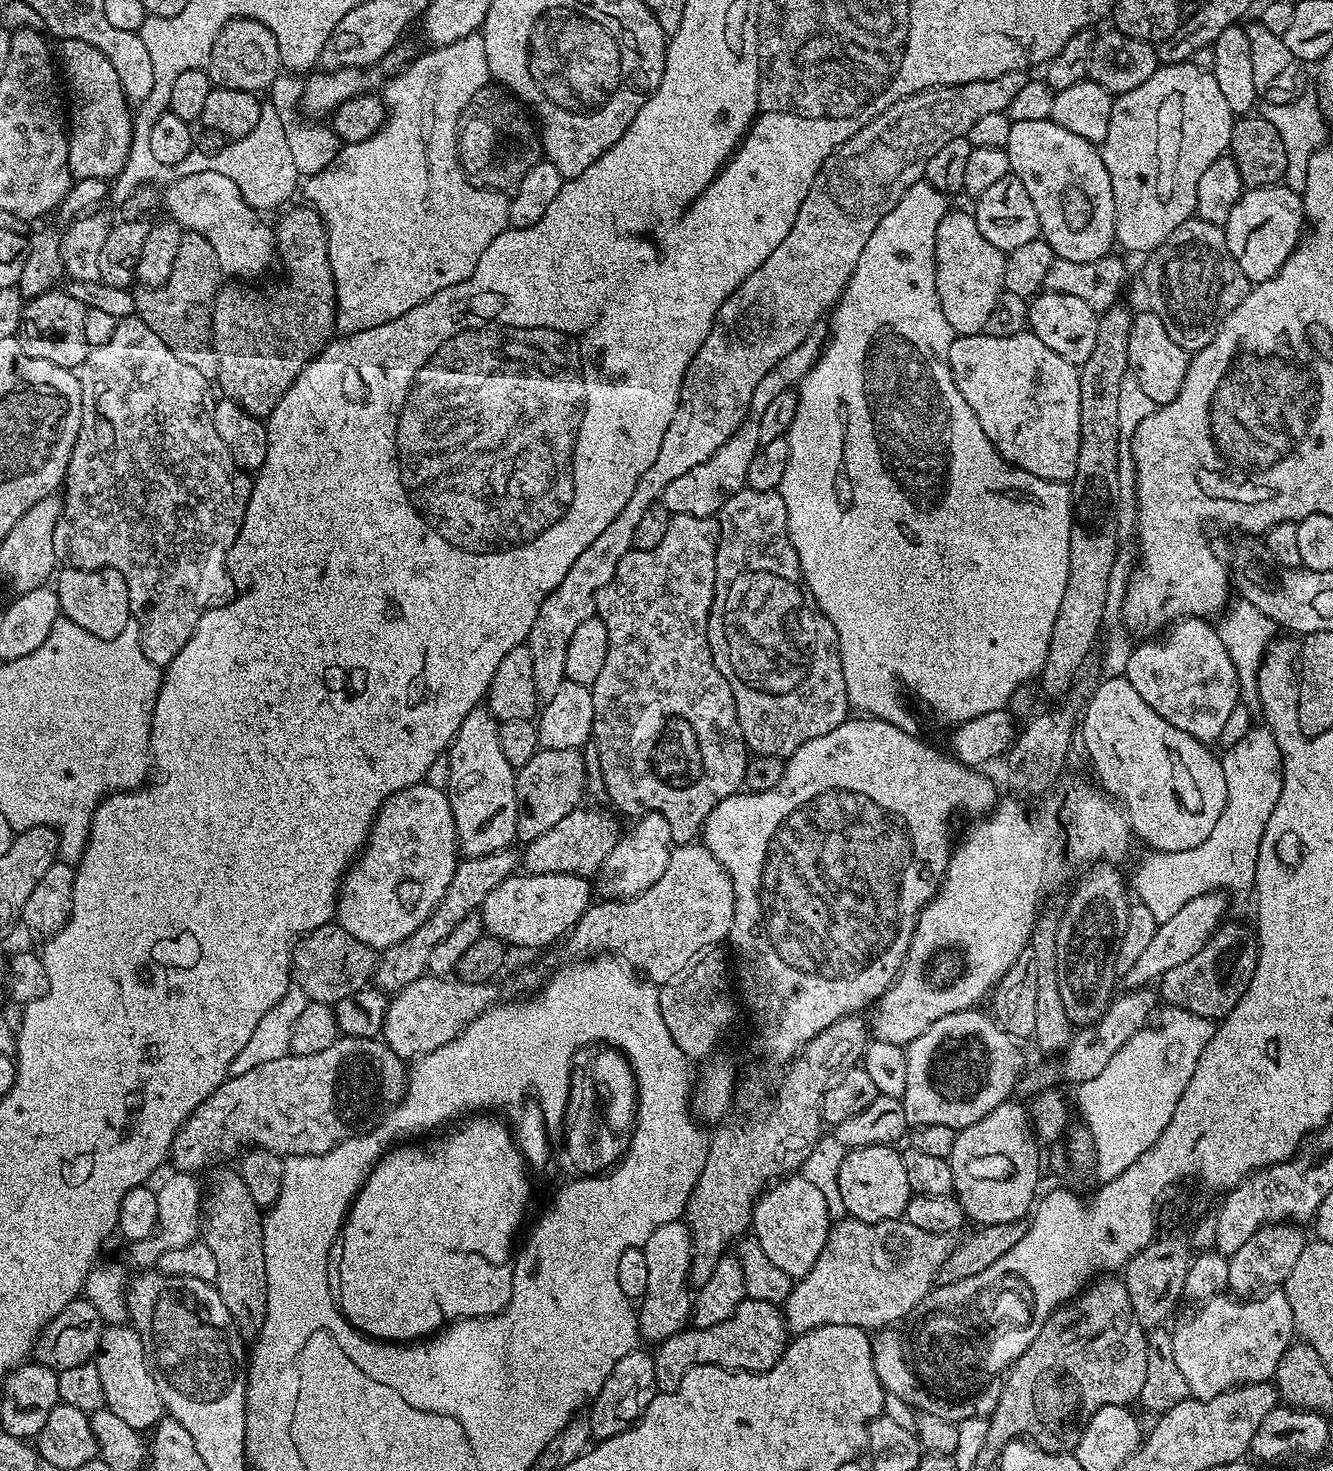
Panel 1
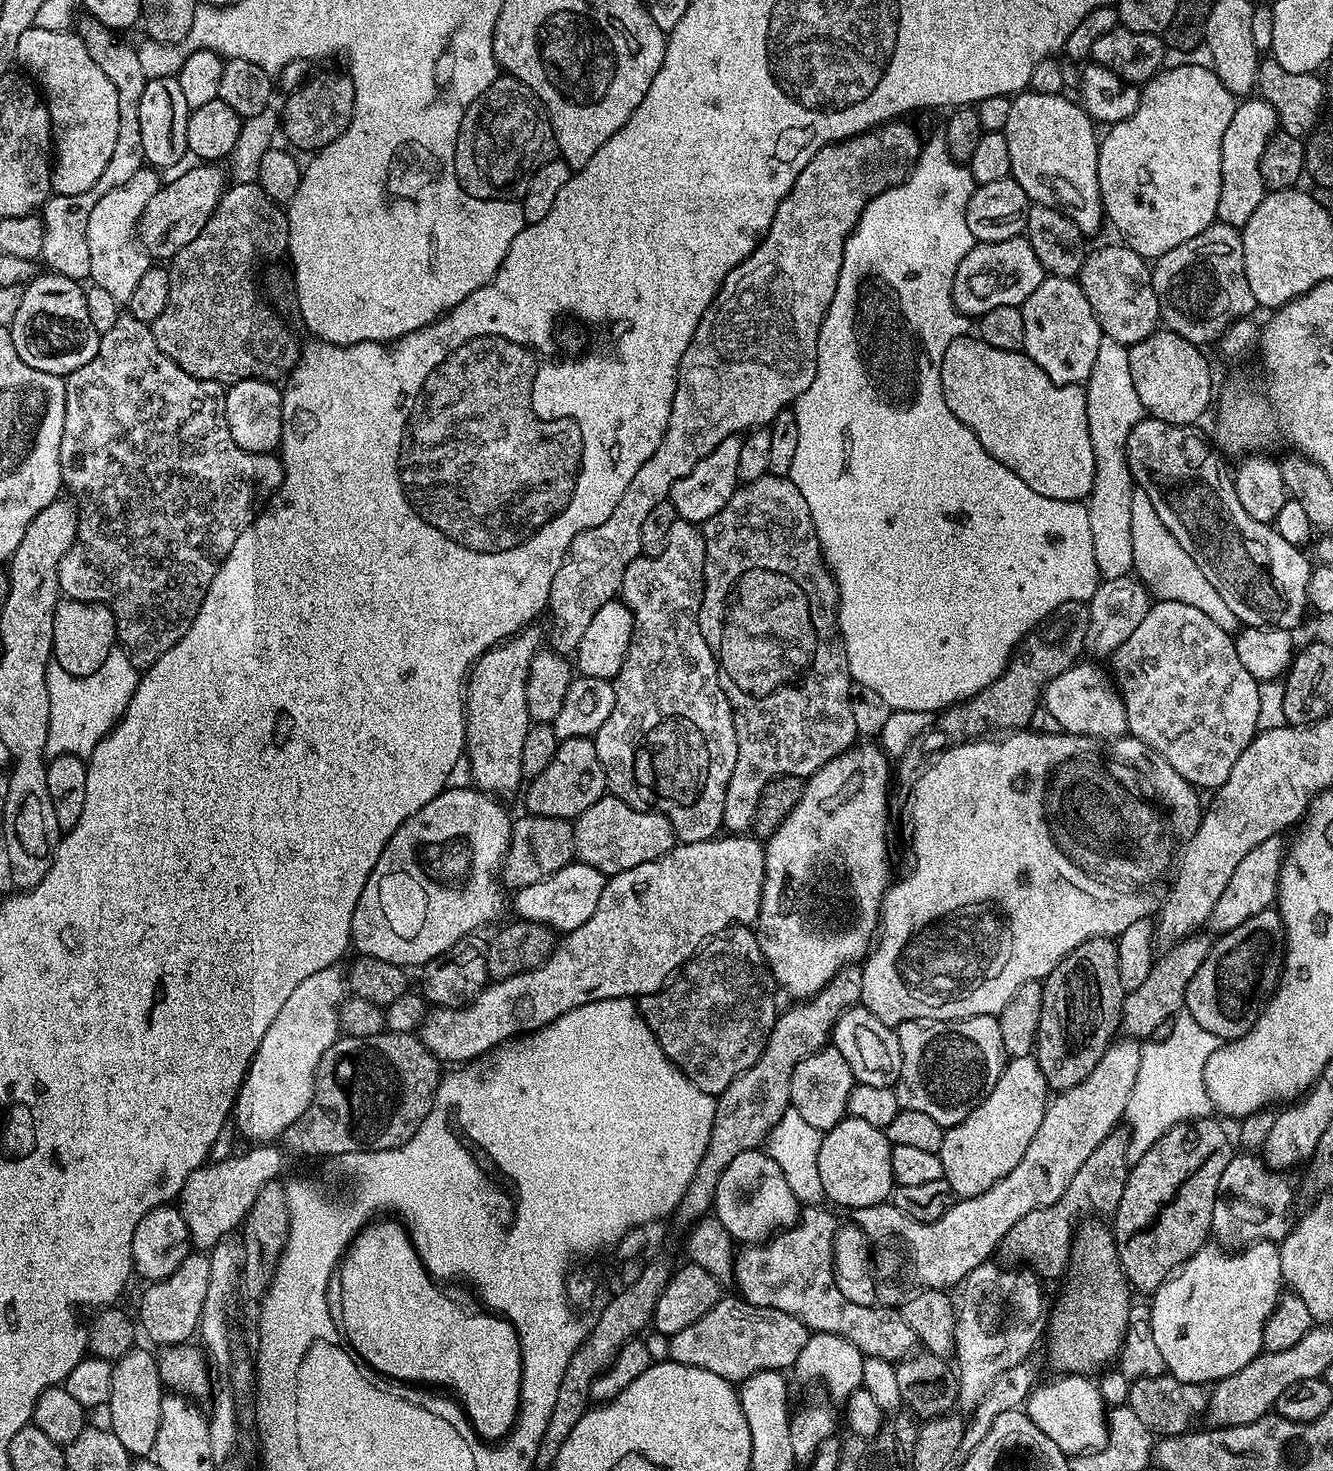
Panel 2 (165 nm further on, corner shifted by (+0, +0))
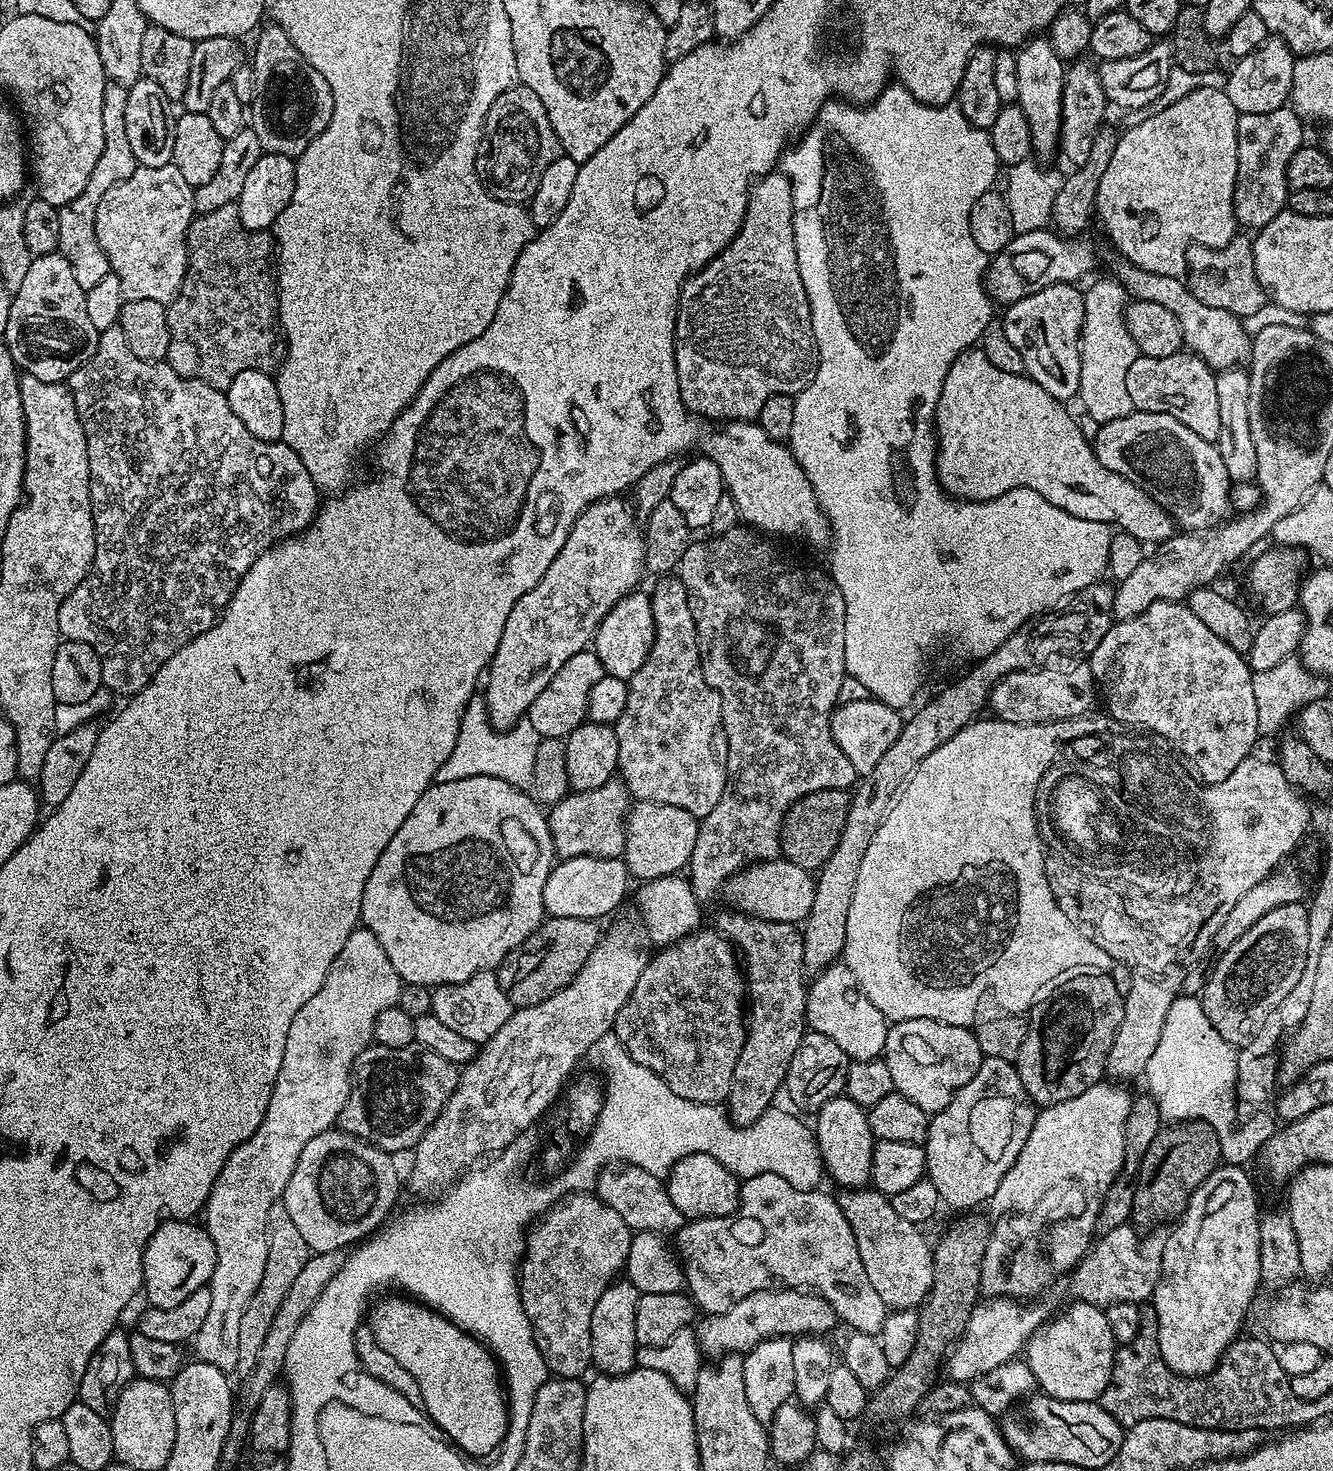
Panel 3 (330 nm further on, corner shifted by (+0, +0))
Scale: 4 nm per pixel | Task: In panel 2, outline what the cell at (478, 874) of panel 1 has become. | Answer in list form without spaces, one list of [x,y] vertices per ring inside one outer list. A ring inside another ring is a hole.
[[[523,814],[524,816],[515,817],[512,820],[512,830],[508,838],[508,851],[504,854],[502,865],[502,876],[506,881],[508,879],[509,889],[525,888],[539,880],[550,878],[558,870],[562,870],[567,864],[573,863],[576,855],[574,846],[574,834],[572,833],[572,824],[564,820],[561,816],[534,816]]]

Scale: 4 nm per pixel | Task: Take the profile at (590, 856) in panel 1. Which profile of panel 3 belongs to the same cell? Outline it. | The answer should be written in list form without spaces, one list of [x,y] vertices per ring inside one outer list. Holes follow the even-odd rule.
[[[636,800],[628,810],[626,846],[622,857],[629,873],[635,879],[637,876],[640,882],[683,873],[688,867],[688,859],[694,854],[699,829],[700,820],[678,806]]]

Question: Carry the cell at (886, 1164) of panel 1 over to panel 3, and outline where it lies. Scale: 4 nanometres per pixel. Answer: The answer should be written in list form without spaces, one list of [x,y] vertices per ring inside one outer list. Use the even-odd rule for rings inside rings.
[[[847,1094],[830,1098],[815,1113],[814,1135],[820,1148],[822,1168],[841,1185],[844,1190],[855,1190],[865,1187],[870,1181],[870,1164],[872,1162],[872,1145],[874,1137],[866,1109],[854,1102]]]

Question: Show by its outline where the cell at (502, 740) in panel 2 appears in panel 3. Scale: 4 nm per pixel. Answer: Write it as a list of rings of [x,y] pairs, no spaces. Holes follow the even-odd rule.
[[[618,495],[595,500],[574,522],[566,546],[558,550],[558,558],[550,562],[542,582],[514,602],[482,688],[493,727],[509,730],[525,719],[529,706],[542,694],[550,678],[574,654],[585,651],[595,641],[602,618],[623,596],[637,591],[636,583],[646,572],[644,538],[641,525],[636,525],[638,516],[633,505],[624,499]]]

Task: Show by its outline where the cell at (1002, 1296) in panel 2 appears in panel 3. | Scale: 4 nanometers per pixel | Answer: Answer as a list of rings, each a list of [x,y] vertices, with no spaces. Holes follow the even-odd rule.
[[[1101,1082],[1090,1086],[1090,1090],[1086,1090],[1082,1094],[1078,1094],[1078,1098],[1070,1098],[1066,1102],[1058,1102],[1041,1107],[1034,1118],[1034,1126],[1030,1126],[1030,1138],[1026,1138],[1026,1146],[1022,1146],[1022,1154],[1018,1154],[1018,1158],[1014,1162],[1014,1166],[1010,1166],[1010,1170],[1006,1170],[1006,1178],[1002,1178],[1002,1182],[998,1182],[998,1190],[994,1190],[990,1204],[991,1207],[997,1208],[996,1217],[991,1217],[990,1223],[992,1233],[986,1242],[986,1254],[982,1258],[982,1270],[980,1271],[980,1291],[988,1298],[1031,1298],[1037,1295],[1041,1290],[1048,1287],[1060,1275],[1071,1273],[1072,1269],[1080,1263],[1080,1259],[1088,1253],[1088,1249],[1094,1240],[1096,1232],[1096,1219],[1100,1213],[1102,1202],[1106,1198],[1106,1194],[1110,1190],[1110,1186],[1115,1182],[1116,1176],[1119,1174],[1124,1165],[1124,1151],[1126,1150],[1126,1118],[1130,1116],[1132,1109],[1133,1093],[1128,1093],[1124,1087],[1116,1082]]]

